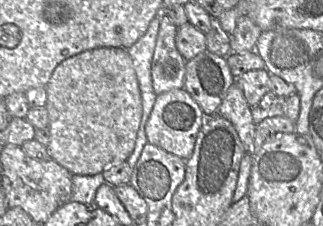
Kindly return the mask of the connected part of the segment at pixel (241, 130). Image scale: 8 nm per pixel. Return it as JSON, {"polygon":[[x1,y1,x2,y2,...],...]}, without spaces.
{"polygon":[[234,83,229,88,216,114,232,123,245,149,251,155,256,124,252,118,251,106,237,84]]}

